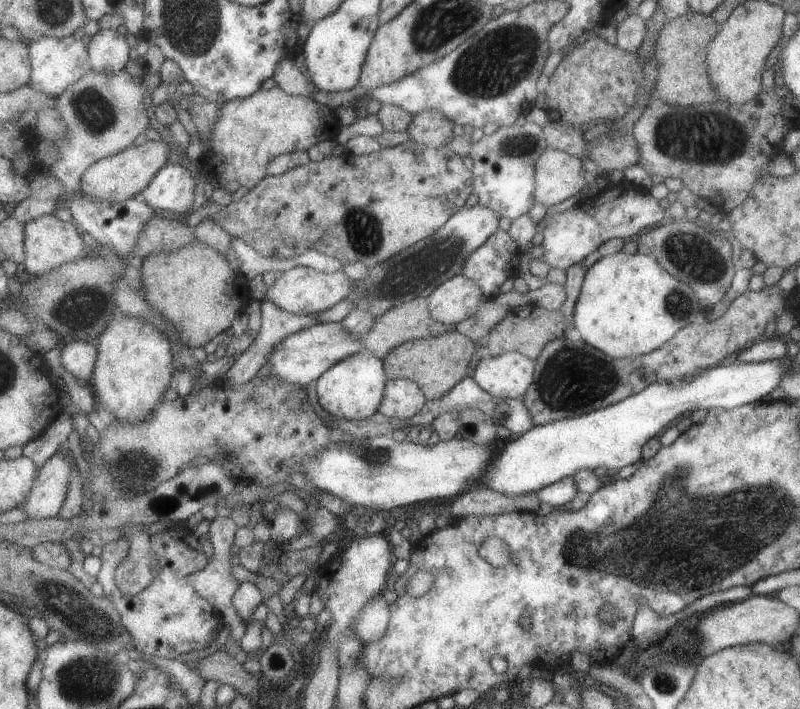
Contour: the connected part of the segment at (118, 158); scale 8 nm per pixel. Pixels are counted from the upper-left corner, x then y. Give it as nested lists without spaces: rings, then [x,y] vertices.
[[[148,140],[145,144],[133,144],[116,155],[105,157],[93,163],[82,176],[81,193],[95,199],[113,202],[133,199],[135,194],[142,193],[157,176],[157,173],[171,163],[171,145],[163,141]]]

